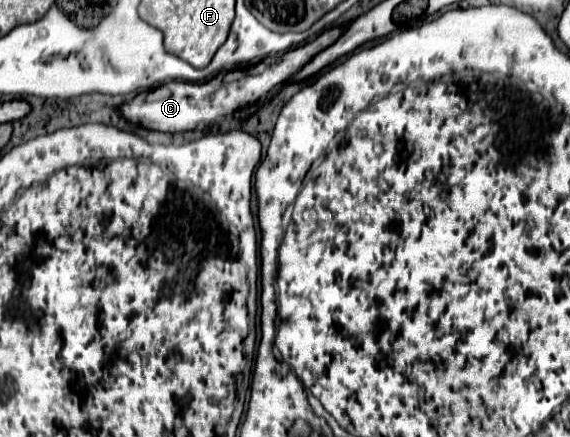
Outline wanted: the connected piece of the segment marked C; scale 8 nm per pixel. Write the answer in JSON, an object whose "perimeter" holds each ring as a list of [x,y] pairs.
{"perimeter":[[[347,26],[327,28],[315,40],[305,42],[303,46],[299,46],[295,50],[289,50],[285,54],[277,54],[277,56],[265,58],[263,62],[259,62],[257,66],[251,68],[251,74],[245,74],[239,80],[225,82],[225,72],[221,72],[221,74],[217,74],[215,78],[211,78],[211,80],[207,80],[203,84],[171,82],[171,84],[163,84],[161,88],[157,88],[153,92],[141,92],[141,94],[137,94],[133,100],[119,104],[117,110],[119,110],[119,114],[127,122],[139,124],[139,126],[143,126],[147,130],[159,130],[159,132],[195,130],[197,124],[201,124],[201,122],[203,124],[211,124],[211,122],[215,122],[219,118],[231,116],[239,108],[245,108],[249,104],[255,104],[261,98],[265,98],[269,92],[281,88],[293,76],[293,72],[301,70],[315,54],[319,54],[321,50],[325,50],[327,46],[331,46],[345,30],[347,30]]]}

